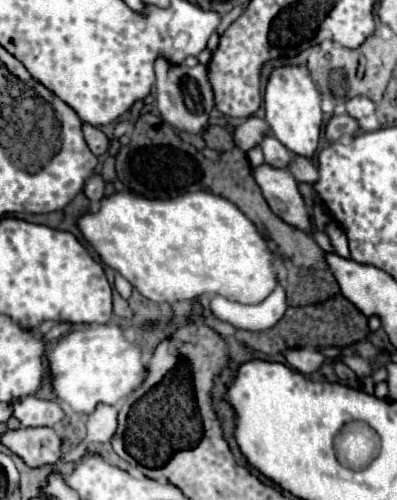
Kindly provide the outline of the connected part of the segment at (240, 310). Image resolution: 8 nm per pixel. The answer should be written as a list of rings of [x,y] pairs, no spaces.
[[[277,284],[277,288],[259,304],[241,304],[223,296],[213,296],[209,306],[217,320],[229,322],[237,330],[269,330],[283,318],[287,298],[285,288]]]

